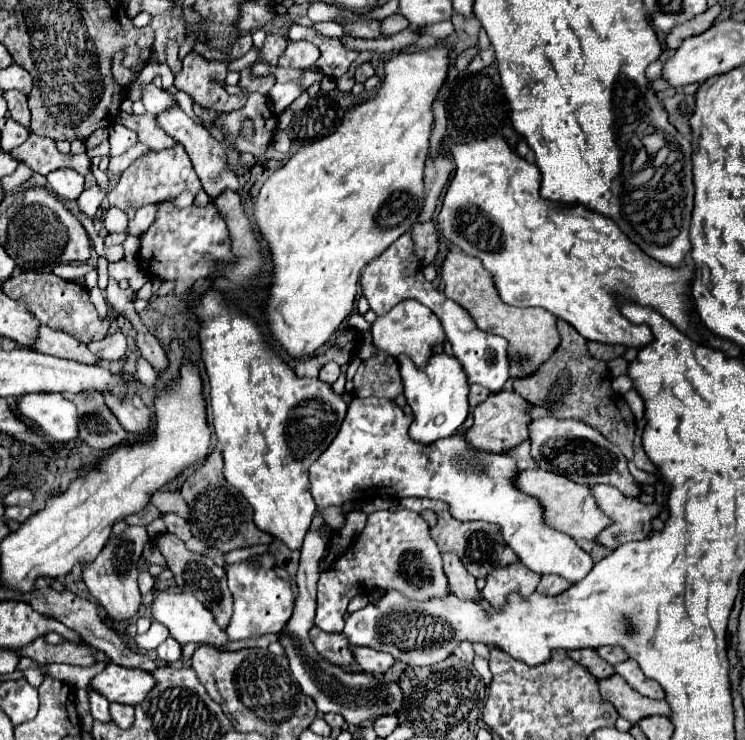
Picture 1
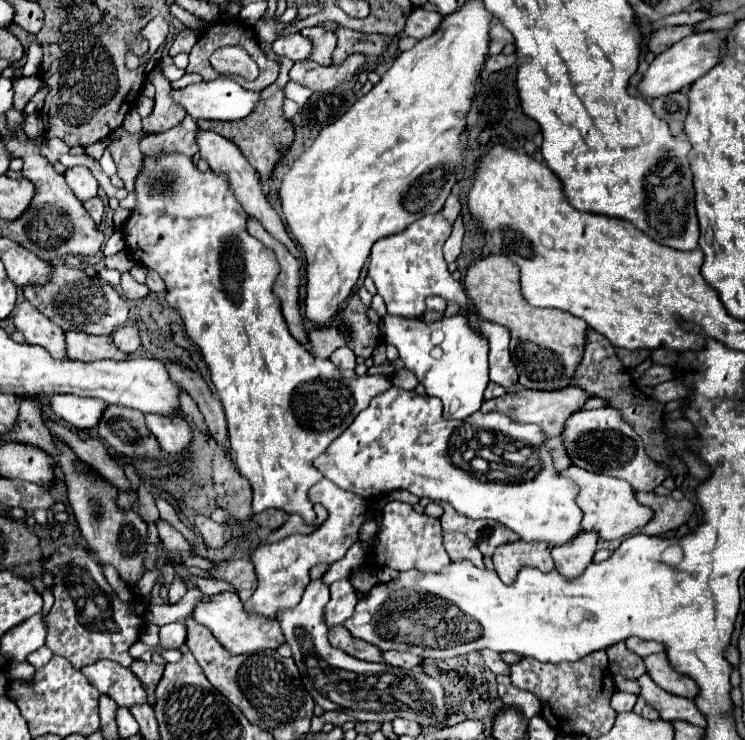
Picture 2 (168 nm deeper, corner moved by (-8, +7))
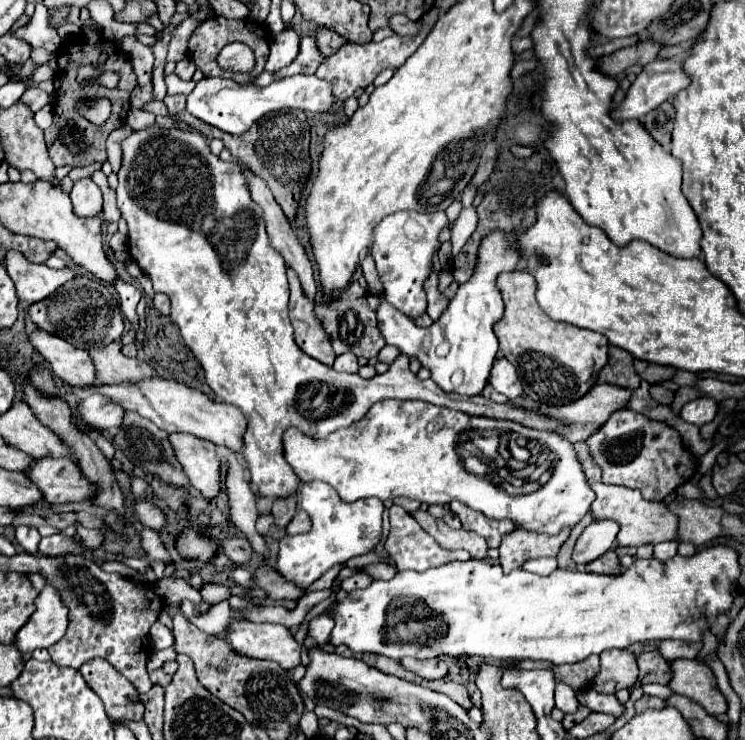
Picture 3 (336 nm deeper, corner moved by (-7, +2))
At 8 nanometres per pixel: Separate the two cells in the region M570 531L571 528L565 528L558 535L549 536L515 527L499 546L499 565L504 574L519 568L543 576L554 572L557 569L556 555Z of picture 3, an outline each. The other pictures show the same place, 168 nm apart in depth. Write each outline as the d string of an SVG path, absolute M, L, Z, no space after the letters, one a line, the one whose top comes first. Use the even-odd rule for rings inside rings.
M515 527L514 531L504 536L499 546L499 565L504 574L522 568L529 559L556 557L570 531L571 528L565 528L558 535L549 536Z
M539 557L536 559L529 559L522 565L525 571L537 573L546 576L557 569L557 557Z

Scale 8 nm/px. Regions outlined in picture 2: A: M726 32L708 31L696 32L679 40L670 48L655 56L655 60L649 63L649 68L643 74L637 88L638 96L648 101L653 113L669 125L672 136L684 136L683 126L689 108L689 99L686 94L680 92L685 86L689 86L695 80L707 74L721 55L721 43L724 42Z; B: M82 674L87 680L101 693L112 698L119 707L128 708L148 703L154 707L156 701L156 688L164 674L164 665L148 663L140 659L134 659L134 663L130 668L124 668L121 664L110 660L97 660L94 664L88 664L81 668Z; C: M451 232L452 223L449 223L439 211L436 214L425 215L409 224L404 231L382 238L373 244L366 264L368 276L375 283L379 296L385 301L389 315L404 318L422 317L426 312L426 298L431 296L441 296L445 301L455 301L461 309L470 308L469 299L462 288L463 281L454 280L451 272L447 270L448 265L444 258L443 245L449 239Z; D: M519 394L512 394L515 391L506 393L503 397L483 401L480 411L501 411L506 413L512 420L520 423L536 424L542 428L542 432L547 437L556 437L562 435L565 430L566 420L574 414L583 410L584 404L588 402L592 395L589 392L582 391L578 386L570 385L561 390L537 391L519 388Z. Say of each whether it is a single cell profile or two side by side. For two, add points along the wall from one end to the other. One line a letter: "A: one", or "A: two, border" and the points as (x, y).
A: two, border (678, 91), (657, 96), (649, 102)
B: two, border (130, 668), (146, 692), (146, 702)
C: one
D: one

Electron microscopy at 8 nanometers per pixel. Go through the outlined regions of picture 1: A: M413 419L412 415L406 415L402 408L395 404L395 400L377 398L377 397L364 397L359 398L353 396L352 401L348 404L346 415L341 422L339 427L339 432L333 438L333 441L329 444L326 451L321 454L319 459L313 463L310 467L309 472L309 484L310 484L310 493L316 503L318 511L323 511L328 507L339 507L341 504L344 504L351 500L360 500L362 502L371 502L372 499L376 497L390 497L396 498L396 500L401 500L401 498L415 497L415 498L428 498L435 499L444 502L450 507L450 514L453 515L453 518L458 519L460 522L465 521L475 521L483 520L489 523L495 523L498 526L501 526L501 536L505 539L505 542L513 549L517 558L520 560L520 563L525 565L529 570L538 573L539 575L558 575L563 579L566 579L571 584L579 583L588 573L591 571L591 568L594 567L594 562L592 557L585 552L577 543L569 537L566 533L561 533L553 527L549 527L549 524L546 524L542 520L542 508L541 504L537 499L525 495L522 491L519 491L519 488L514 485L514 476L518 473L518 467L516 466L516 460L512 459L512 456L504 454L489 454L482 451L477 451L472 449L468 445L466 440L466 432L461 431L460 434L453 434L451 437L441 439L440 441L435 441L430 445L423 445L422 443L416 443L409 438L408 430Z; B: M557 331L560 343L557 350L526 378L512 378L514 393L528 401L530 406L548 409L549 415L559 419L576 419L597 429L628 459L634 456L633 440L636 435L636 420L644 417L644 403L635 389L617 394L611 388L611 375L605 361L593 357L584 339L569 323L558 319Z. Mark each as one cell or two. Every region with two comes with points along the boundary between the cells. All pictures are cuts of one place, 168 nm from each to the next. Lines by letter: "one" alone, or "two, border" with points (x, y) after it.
A: one
B: two, border (622, 394), (622, 398), (629, 405), (630, 411), (636, 419)

